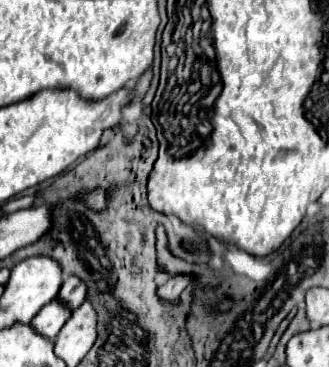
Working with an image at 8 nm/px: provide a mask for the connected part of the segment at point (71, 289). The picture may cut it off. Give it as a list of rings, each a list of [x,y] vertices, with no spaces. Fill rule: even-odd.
[[[72,275],[64,277],[64,283],[62,283],[58,297],[64,299],[72,309],[80,307],[82,301],[86,299],[86,295],[88,295],[88,285],[84,281],[80,281],[78,277],[72,277]]]

